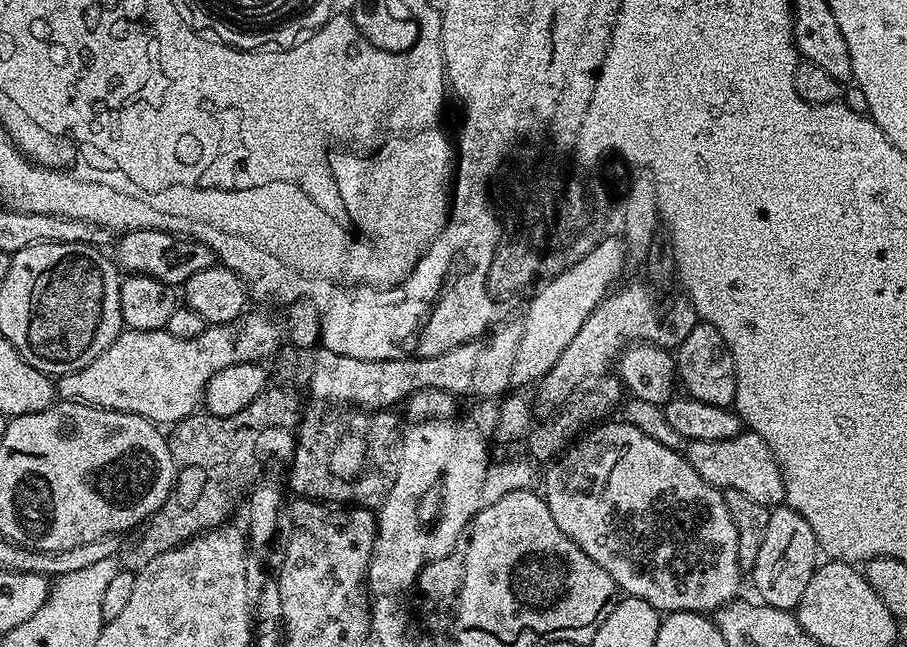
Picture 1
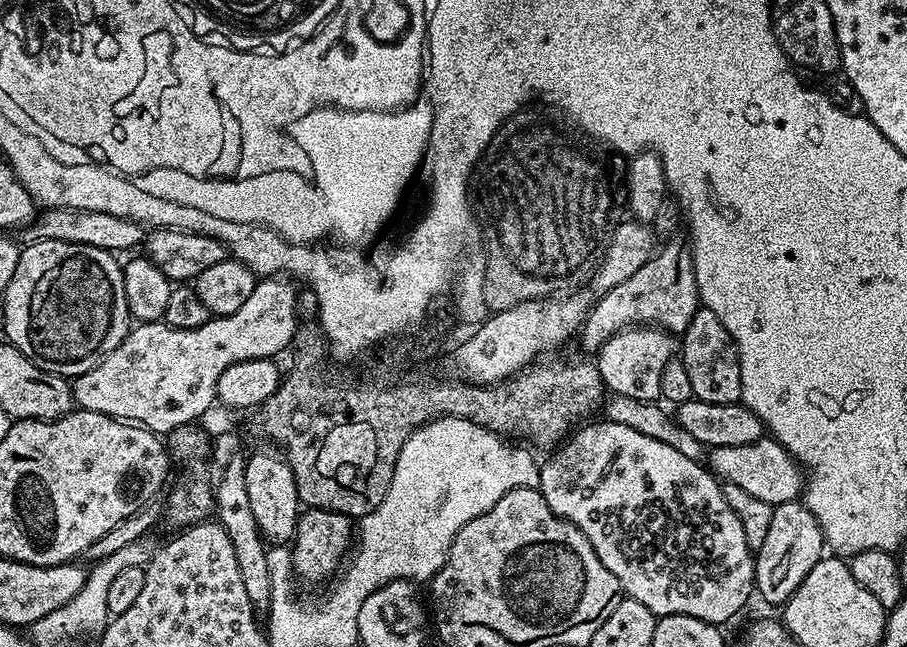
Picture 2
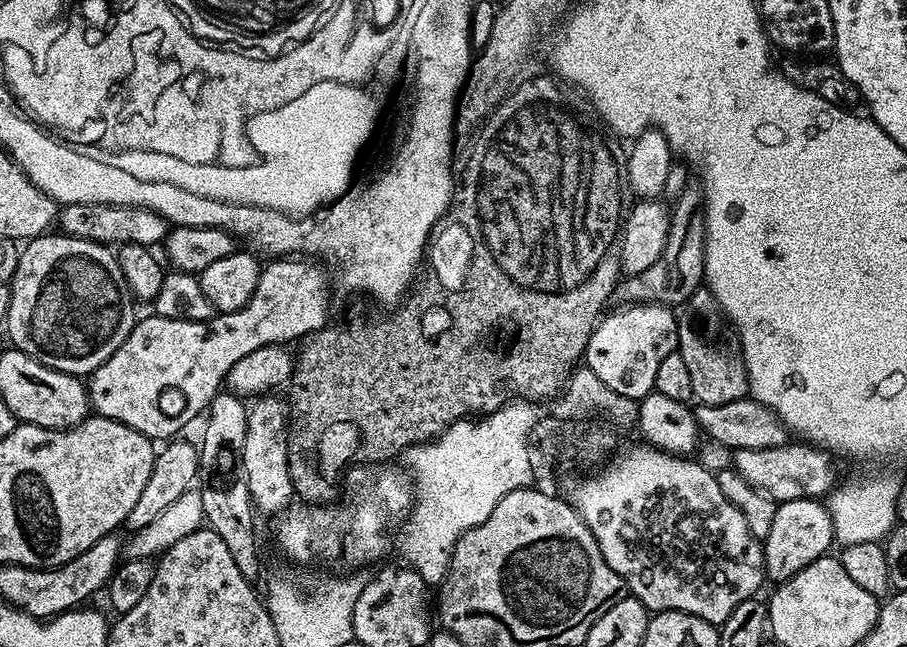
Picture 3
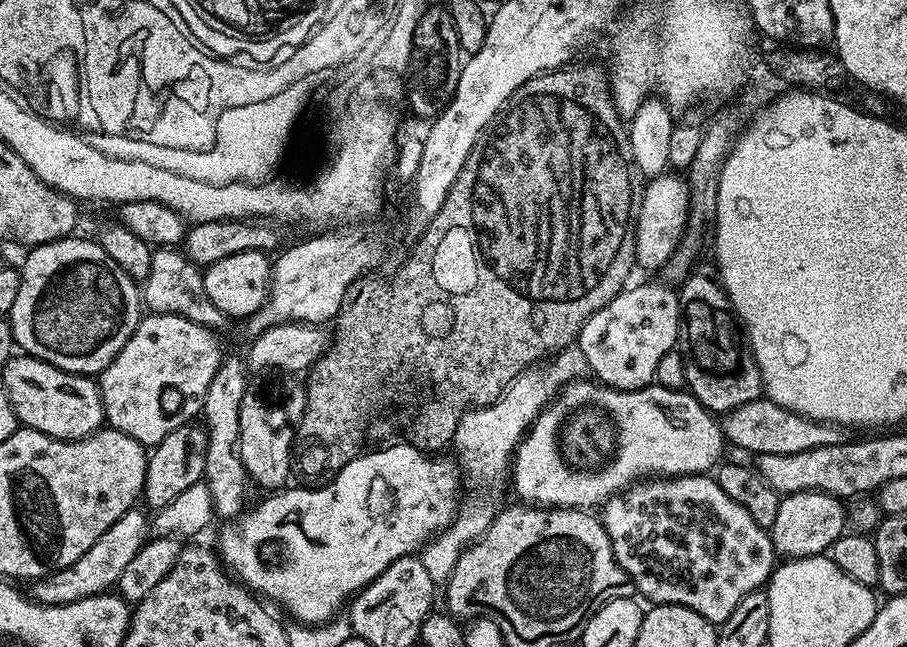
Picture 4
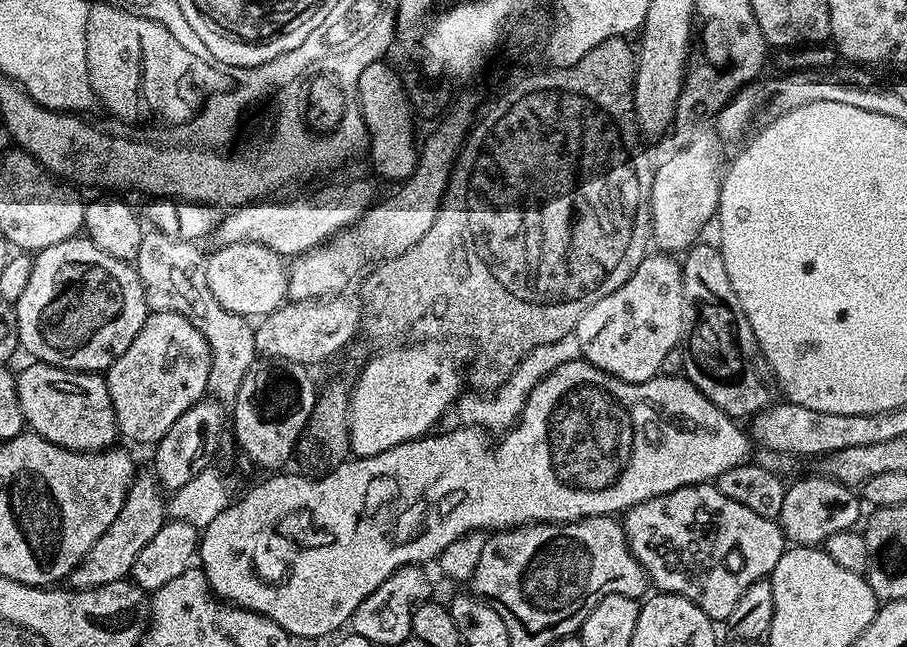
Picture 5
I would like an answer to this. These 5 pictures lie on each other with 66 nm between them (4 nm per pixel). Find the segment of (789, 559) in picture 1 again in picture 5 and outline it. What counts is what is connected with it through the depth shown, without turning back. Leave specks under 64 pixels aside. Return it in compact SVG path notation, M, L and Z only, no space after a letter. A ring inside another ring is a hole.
M822 474L790 484L785 501L782 502L782 514L778 518L785 539L799 547L815 547L827 540L830 534L853 529L862 509L861 499L853 492L849 485L838 483Z

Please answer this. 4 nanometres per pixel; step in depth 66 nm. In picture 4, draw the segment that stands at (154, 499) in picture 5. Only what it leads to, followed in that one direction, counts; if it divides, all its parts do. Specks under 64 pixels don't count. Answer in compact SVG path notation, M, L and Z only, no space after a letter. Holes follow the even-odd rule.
M134 507L122 514L122 518L118 518L118 522L114 522L114 526L110 526L110 530L106 530L106 534L102 534L102 538L98 538L98 542L94 542L94 546L90 546L90 550L86 550L82 558L78 558L78 562L53 572L43 580L35 581L31 585L31 599L37 604L69 604L115 589L122 578L122 570L126 570L128 563L134 559L134 554L138 554L138 550L150 536L149 517L144 517L140 511L139 507Z

